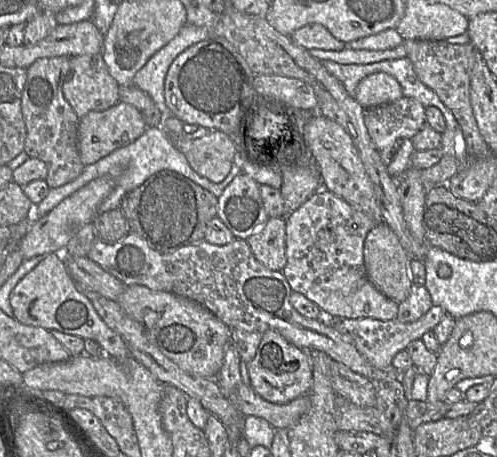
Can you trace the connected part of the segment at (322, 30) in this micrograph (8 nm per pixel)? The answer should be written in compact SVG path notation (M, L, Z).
M310 23L294 31L290 39L306 50L342 50L346 48L344 42L336 39L327 28L318 23Z

